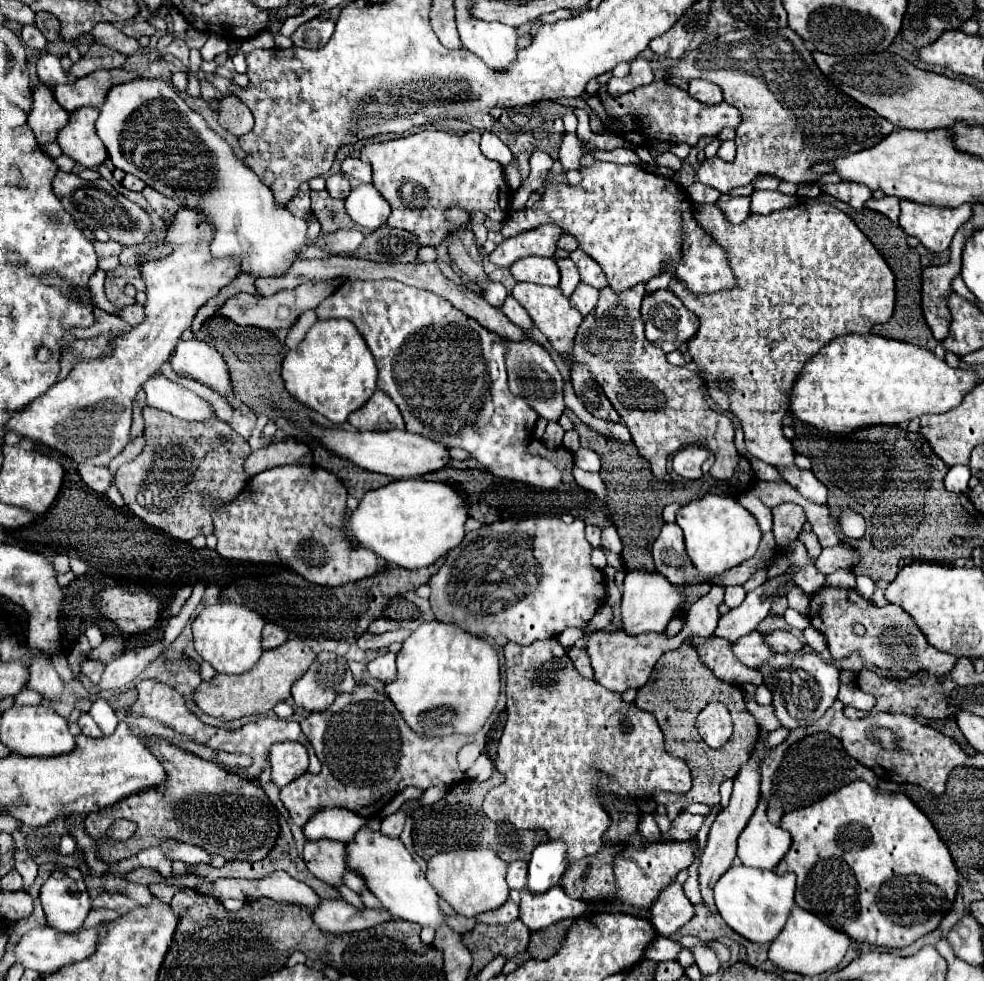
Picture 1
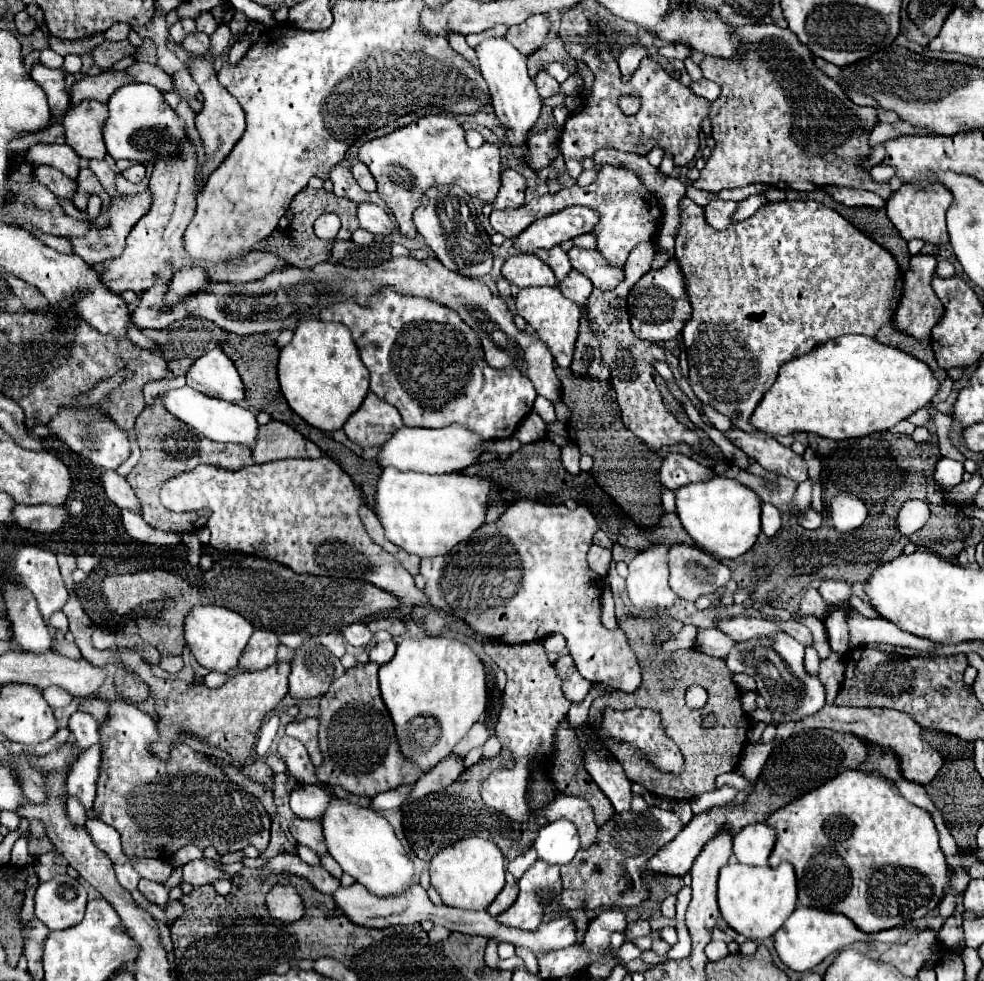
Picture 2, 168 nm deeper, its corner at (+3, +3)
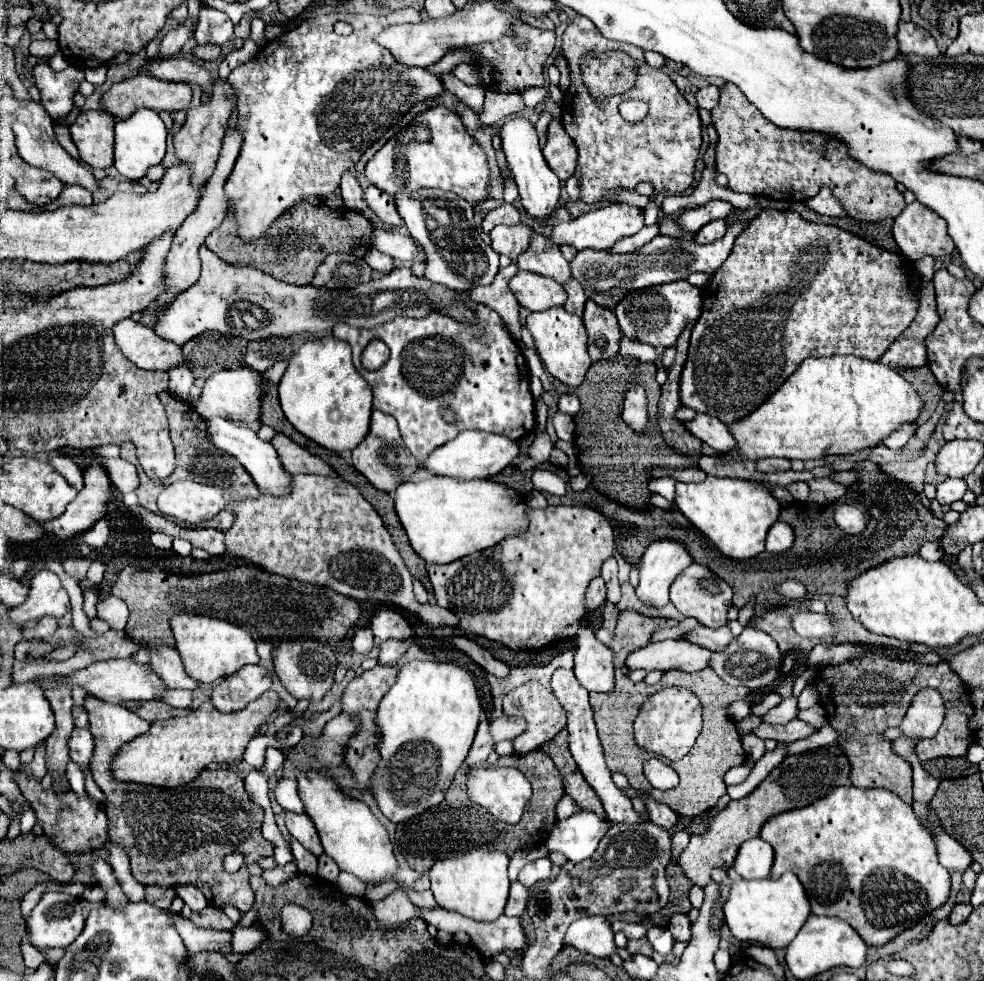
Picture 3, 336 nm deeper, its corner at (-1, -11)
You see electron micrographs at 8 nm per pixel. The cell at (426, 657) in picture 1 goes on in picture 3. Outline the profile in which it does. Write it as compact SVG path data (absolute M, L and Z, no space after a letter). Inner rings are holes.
M412 660L398 666L396 682L382 698L376 716L382 734L380 742L382 762L374 772L372 792L378 802L378 808L388 820L396 824L406 822L408 818L422 814L424 810L438 806L444 800L444 794L456 770L462 766L472 746L472 740L480 724L480 712L482 706L478 690L474 686L472 674L466 668L450 662L428 662L428 660Z

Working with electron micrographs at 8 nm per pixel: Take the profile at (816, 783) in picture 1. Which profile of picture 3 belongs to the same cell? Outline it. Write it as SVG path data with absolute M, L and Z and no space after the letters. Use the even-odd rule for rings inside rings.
M838 744L828 746L828 748L818 748L812 752L808 750L808 752L796 754L796 756L786 756L750 796L746 796L742 800L732 800L708 824L706 832L694 834L690 838L690 844L684 848L684 852L674 862L682 868L684 876L692 884L696 884L696 886L710 884L712 882L710 872L714 868L728 870L734 864L740 844L744 840L756 838L766 820L770 820L772 816L778 816L782 812L788 812L788 810L804 808L812 802L828 796L832 792L830 788L850 784L848 774L850 774L850 762Z

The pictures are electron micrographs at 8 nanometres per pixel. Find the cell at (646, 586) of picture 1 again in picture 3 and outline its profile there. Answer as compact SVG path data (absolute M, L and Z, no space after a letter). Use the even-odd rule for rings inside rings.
M660 540L648 546L644 552L638 570L640 584L636 588L636 596L646 606L662 608L668 600L668 590L674 578L692 562L686 548L672 540Z

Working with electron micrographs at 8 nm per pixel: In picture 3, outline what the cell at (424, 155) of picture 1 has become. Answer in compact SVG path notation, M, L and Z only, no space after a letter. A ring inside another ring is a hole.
M436 106L418 114L410 126L390 138L386 146L368 160L366 178L376 188L392 196L406 190L440 188L462 196L470 204L486 202L492 198L486 154L482 152L480 144L466 132L460 116L444 106Z

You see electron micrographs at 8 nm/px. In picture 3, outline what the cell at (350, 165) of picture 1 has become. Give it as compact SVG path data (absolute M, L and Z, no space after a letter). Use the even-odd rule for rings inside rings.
M368 186L364 190L364 200L366 204L378 214L378 218L390 226L402 226L404 220L398 216L398 210L396 210L396 204L394 204L394 198L388 196L386 192L378 190L376 186Z

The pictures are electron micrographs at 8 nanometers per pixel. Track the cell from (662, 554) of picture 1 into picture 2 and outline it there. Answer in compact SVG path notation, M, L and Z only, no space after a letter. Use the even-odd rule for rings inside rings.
M678 544L668 554L670 588L678 598L696 602L700 596L714 594L730 580L730 568L694 546Z

